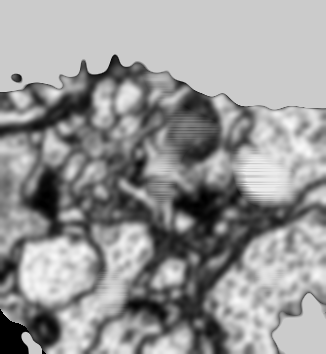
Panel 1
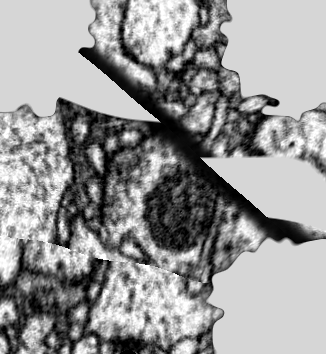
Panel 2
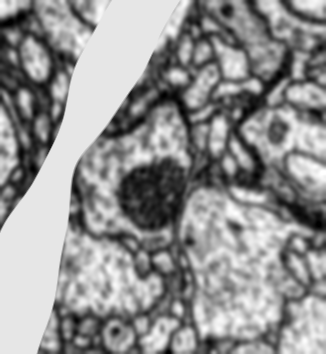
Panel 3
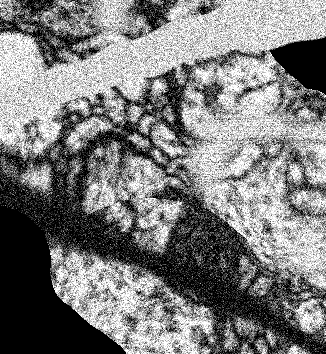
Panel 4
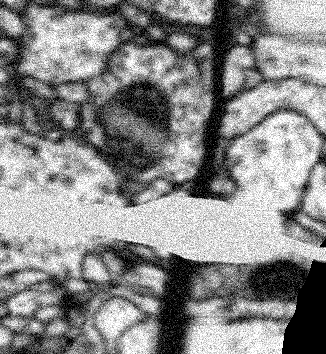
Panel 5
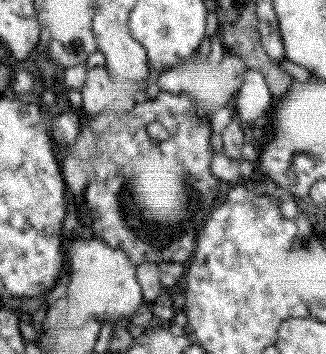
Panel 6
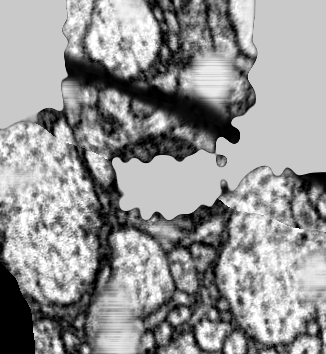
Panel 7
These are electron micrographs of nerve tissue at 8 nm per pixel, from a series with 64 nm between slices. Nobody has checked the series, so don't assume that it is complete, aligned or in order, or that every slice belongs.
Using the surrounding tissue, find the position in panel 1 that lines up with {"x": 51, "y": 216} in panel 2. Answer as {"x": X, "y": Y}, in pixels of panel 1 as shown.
{"x": 295, "y": 221}

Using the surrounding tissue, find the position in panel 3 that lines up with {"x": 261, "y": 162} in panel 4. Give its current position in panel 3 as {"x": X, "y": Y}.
{"x": 273, "y": 209}

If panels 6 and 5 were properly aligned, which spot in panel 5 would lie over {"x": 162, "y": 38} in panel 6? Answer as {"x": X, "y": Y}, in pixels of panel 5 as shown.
{"x": 262, "y": 149}

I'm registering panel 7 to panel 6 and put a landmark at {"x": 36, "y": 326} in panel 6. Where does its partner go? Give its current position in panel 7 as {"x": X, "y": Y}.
{"x": 76, "y": 333}

